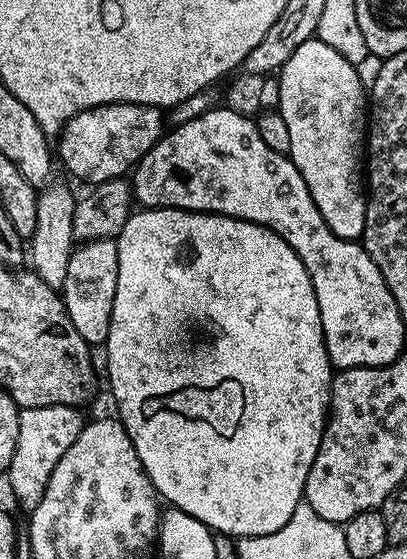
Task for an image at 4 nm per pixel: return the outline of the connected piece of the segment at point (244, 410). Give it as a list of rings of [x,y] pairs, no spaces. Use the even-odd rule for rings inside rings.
[[[177,207],[136,210],[125,221],[125,229],[121,229],[121,233],[117,237],[117,297],[113,297],[113,317],[109,321],[109,337],[105,344],[105,350],[107,350],[107,383],[111,386],[111,395],[115,398],[116,409],[119,410],[117,418],[129,433],[129,437],[133,441],[133,449],[137,449],[137,457],[141,457],[141,465],[147,476],[151,478],[151,483],[166,502],[167,499],[171,502],[168,504],[174,510],[184,511],[197,517],[197,521],[201,521],[205,526],[210,527],[212,532],[218,533],[220,536],[222,536],[221,534],[235,535],[234,537],[277,533],[277,529],[281,529],[281,525],[285,525],[285,521],[289,521],[289,517],[293,517],[293,509],[297,509],[297,505],[304,502],[309,469],[313,465],[313,461],[317,457],[317,449],[321,445],[323,429],[331,406],[333,368],[331,358],[327,356],[327,343],[323,340],[321,313],[309,273],[297,257],[297,253],[293,253],[291,246],[277,232],[256,223],[246,223],[244,219],[235,219],[231,215],[180,211]]]

